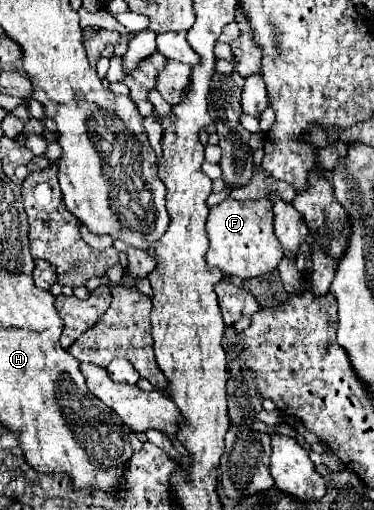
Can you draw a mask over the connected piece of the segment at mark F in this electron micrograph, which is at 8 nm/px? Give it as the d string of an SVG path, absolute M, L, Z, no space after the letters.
M226 198L210 208L206 232L210 236L210 248L206 262L216 266L226 276L238 276L242 280L256 278L272 272L284 256L282 244L274 234L274 212L268 198L262 200L234 200Z

